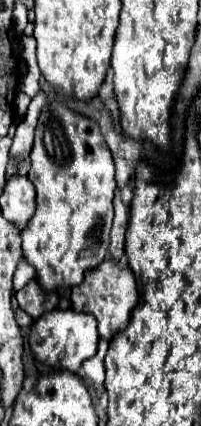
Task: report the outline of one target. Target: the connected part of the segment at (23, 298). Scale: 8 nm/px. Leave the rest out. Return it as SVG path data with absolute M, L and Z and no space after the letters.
M32 279L24 289L16 291L16 301L22 311L26 311L34 321L40 319L44 313L56 309L58 293L46 293L40 289L36 279Z

